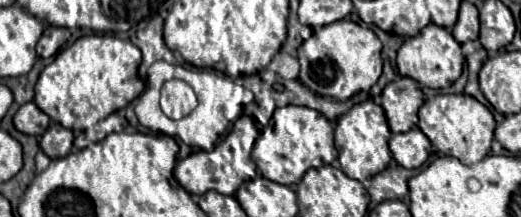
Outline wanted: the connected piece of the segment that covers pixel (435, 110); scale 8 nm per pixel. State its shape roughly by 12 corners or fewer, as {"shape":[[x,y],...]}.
{"shape":[[467,94],[419,108],[421,132],[463,164],[483,160],[495,118]]}

